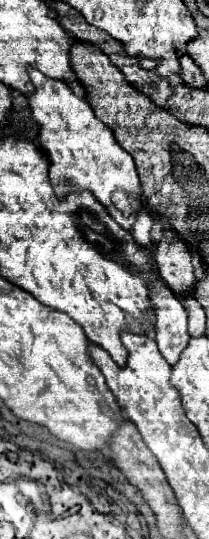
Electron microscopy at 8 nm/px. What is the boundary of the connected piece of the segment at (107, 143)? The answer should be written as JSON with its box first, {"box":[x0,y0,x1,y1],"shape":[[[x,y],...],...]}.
{"box":[26,66,140,210],"shape":[[[28,66],[28,76],[34,84],[34,92],[26,96],[32,116],[40,124],[40,146],[48,154],[50,160],[50,178],[56,186],[56,196],[66,196],[74,190],[90,190],[108,210],[114,208],[110,196],[114,190],[124,190],[130,196],[130,204],[134,210],[140,208],[140,180],[136,174],[134,160],[128,152],[120,148],[112,130],[102,124],[90,104],[76,96],[66,82],[52,80],[42,76],[42,72],[34,66]]]}

